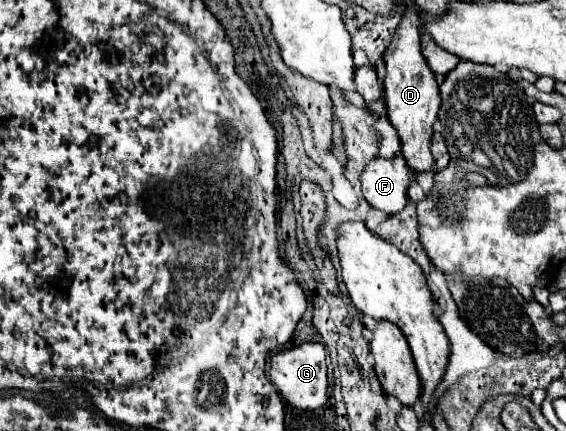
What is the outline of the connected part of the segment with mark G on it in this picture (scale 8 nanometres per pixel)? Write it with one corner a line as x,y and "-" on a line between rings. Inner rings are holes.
306,342
302,346
278,352
272,356
272,368
270,378
274,386
278,388
280,396
294,408
302,410
316,410
326,402
328,389
328,374
326,363
326,350
322,344

